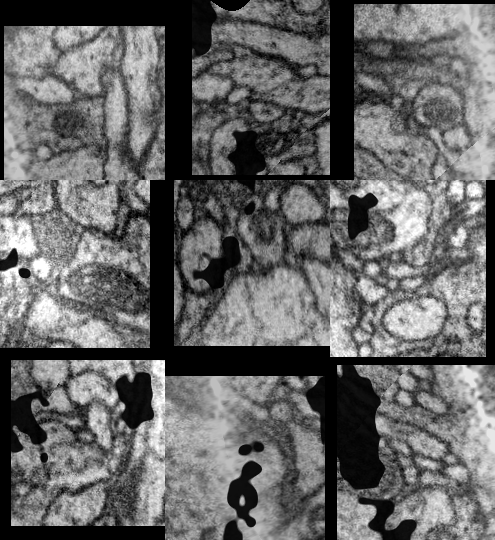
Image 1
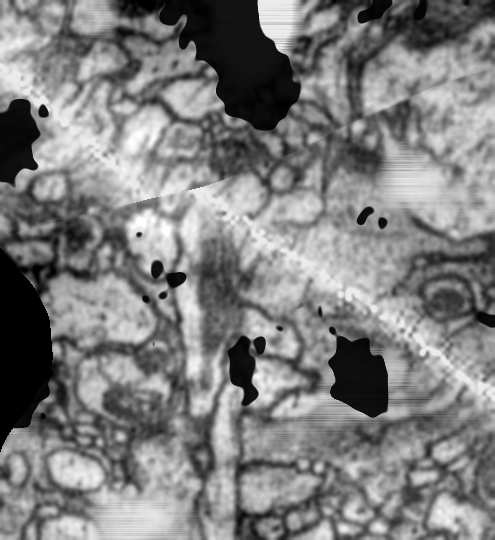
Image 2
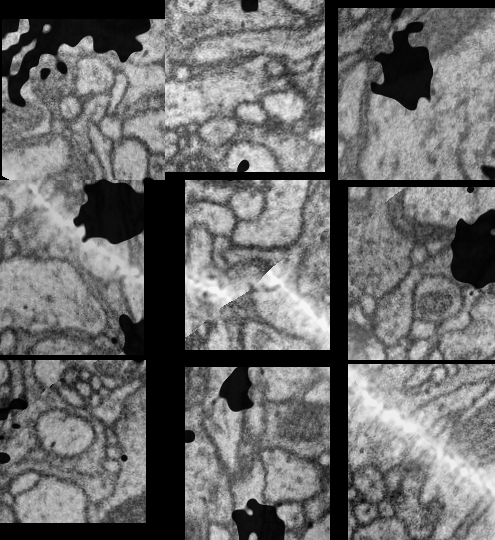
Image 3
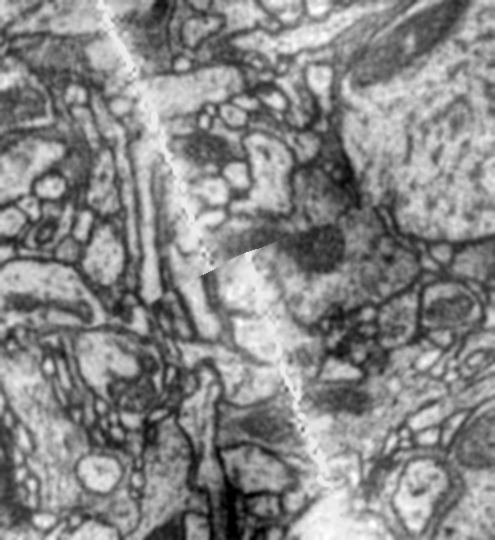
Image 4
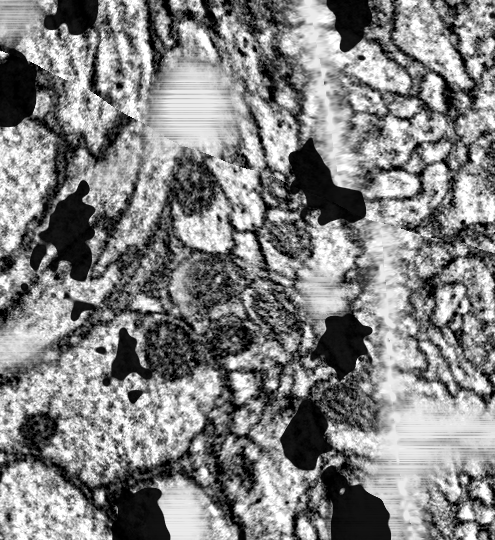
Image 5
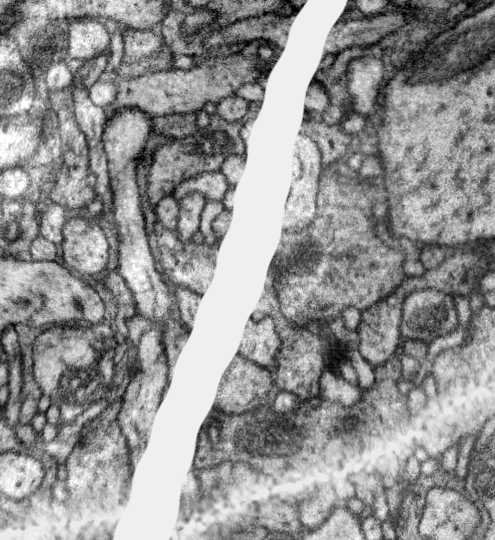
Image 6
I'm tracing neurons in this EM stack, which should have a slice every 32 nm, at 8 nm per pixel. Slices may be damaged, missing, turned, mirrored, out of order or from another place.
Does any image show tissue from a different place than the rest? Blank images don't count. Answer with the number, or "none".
5

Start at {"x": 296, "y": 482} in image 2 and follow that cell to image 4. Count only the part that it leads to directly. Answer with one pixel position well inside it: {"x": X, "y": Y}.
{"x": 251, "y": 469}

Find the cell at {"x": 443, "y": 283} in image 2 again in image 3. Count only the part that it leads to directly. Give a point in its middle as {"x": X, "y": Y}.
{"x": 437, "y": 298}

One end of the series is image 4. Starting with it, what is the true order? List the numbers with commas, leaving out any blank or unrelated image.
4, 6, 3, 1, 2

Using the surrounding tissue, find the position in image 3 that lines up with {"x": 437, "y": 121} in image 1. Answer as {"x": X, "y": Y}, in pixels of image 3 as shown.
{"x": 438, "y": 312}

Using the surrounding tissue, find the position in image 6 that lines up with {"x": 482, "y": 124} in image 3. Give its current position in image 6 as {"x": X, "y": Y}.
{"x": 481, "y": 158}

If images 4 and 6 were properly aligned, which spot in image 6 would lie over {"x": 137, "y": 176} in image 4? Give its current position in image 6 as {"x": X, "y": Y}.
{"x": 114, "y": 168}

